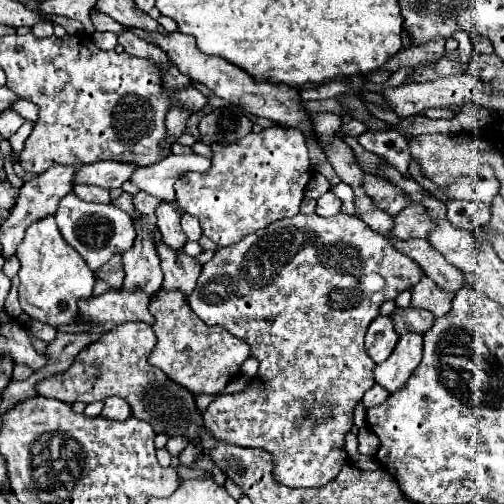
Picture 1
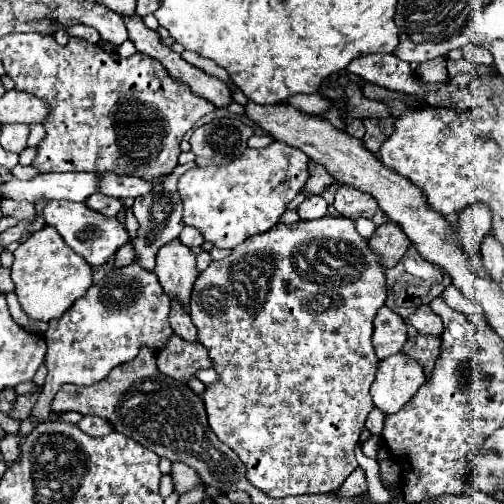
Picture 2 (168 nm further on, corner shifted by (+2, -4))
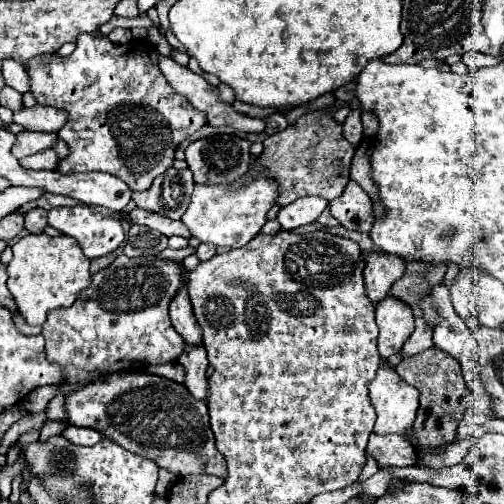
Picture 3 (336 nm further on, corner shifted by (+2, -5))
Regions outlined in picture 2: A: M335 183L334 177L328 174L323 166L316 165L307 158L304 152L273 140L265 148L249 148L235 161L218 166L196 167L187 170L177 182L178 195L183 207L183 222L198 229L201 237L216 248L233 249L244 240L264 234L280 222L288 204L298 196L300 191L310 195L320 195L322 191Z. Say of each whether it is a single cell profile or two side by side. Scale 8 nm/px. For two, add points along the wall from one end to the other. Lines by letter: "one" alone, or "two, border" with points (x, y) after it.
A: two, border (309, 160), (307, 163), (309, 176), (303, 185), (303, 190)

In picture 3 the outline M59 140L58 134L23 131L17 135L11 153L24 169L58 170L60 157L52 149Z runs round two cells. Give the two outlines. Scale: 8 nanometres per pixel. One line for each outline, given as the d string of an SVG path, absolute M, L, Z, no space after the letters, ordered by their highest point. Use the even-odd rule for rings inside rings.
M23 131L17 135L11 153L16 159L23 159L40 151L48 150L59 140L58 134L35 131Z
M50 148L40 151L34 155L19 159L19 163L24 169L31 170L58 170L60 157L56 155L56 151Z

